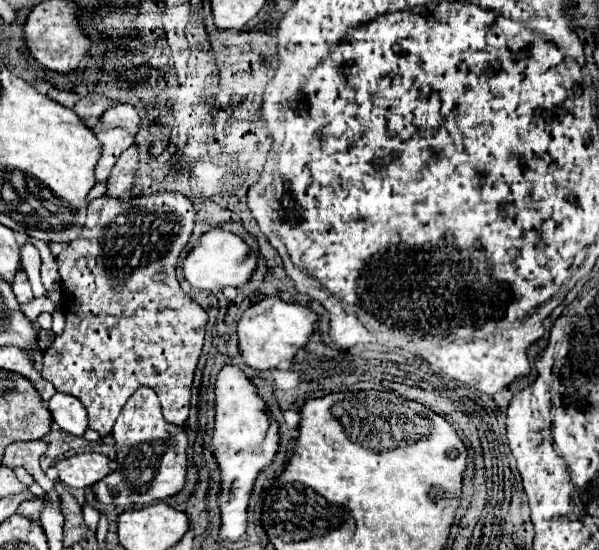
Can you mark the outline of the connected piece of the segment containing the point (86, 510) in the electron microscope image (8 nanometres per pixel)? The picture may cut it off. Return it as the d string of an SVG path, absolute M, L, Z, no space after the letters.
M85 505L85 507L83 507L83 515L85 515L85 525L89 527L89 531L97 533L97 525L99 525L99 513L97 513L93 507Z

